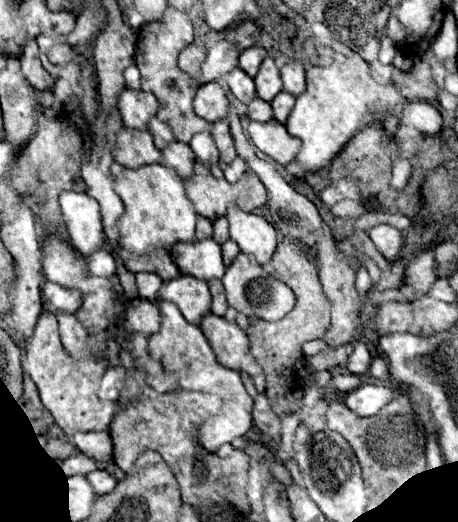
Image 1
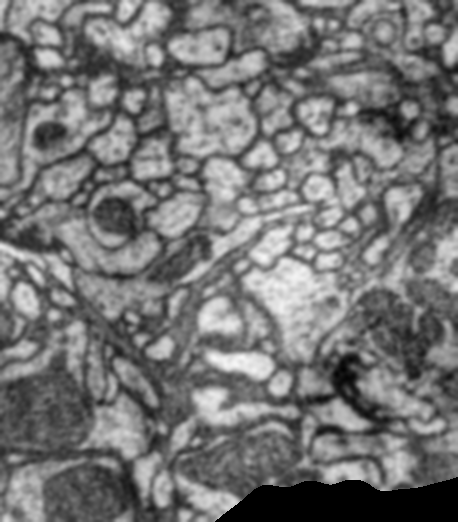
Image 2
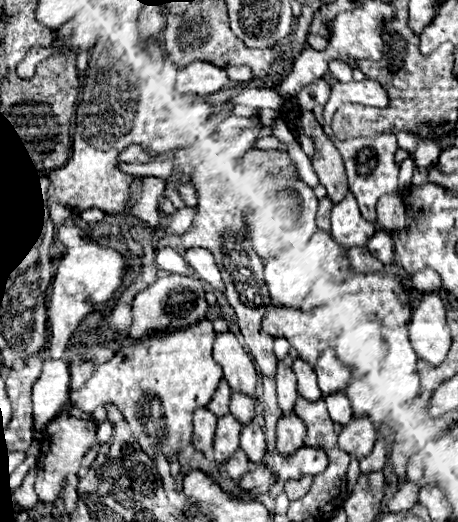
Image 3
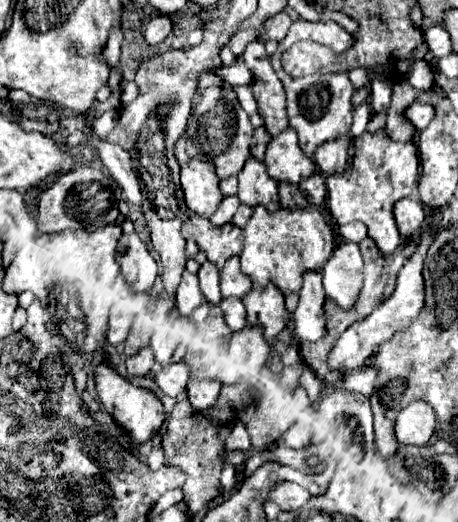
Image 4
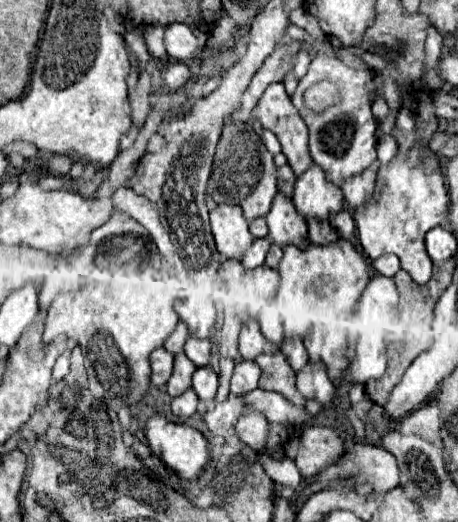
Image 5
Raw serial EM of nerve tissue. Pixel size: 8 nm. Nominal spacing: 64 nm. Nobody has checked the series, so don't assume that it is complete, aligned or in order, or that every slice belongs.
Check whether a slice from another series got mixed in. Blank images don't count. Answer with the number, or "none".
none

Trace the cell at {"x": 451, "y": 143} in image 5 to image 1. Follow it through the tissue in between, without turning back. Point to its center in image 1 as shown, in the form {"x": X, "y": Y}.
{"x": 110, "y": 387}

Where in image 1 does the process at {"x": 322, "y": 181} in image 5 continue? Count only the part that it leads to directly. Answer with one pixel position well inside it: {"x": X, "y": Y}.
{"x": 190, "y": 295}

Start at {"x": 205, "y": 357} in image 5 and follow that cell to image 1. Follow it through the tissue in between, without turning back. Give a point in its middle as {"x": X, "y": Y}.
{"x": 258, "y": 110}

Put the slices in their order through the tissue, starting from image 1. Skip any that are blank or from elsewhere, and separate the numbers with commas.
1, 2, 3, 4, 5

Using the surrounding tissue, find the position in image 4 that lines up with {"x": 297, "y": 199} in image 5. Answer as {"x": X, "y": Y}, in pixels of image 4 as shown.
{"x": 270, "y": 159}

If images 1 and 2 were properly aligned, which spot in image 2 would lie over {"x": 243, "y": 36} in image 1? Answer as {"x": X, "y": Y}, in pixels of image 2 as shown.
{"x": 372, "y": 219}

